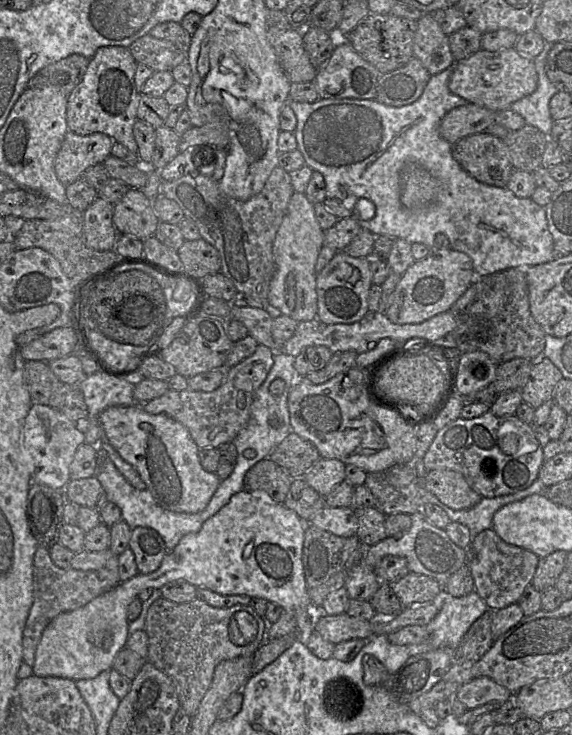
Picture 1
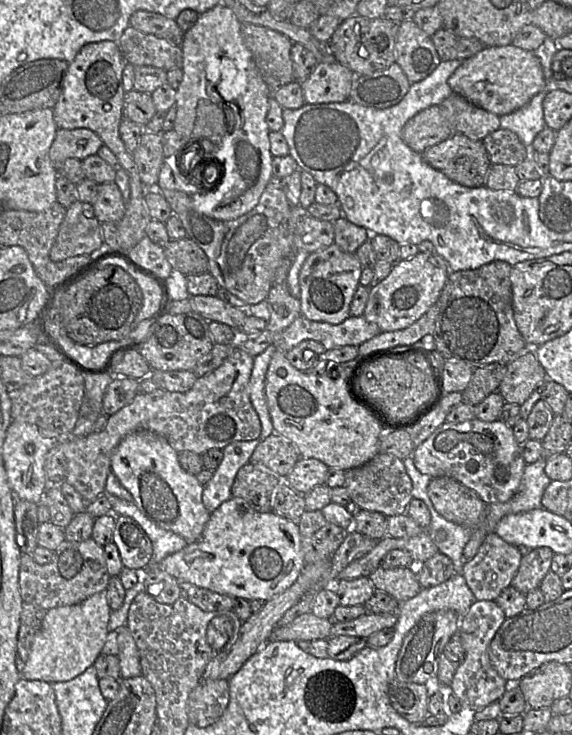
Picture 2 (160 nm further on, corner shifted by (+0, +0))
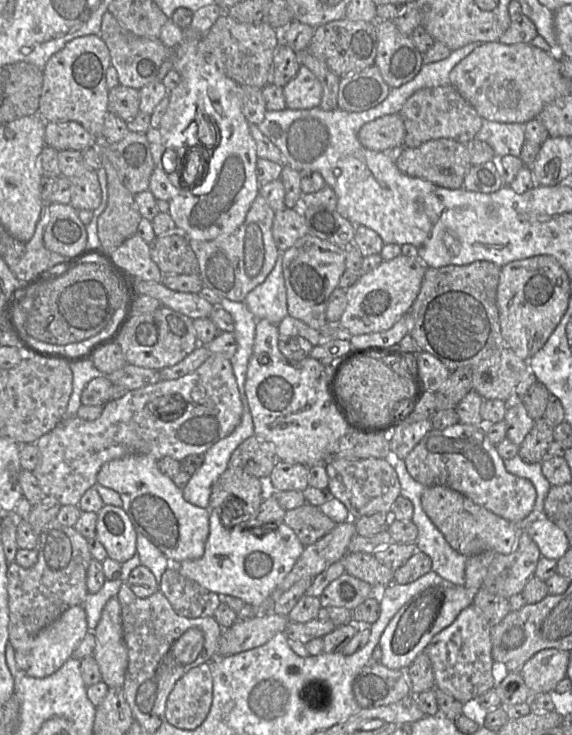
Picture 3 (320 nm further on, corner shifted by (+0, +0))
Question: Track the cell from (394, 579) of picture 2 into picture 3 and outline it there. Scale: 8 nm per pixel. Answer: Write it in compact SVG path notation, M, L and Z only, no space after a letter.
M347 552L340 561L346 573L378 591L394 583L394 572L380 563L373 554Z

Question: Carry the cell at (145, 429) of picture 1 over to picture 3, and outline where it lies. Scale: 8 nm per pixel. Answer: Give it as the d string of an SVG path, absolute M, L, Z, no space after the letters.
M131 454L108 461L97 474L97 483L120 495L122 508L136 532L155 545L172 565L199 559L204 554L209 536L210 511L187 502L182 490L160 472L158 460L148 455Z

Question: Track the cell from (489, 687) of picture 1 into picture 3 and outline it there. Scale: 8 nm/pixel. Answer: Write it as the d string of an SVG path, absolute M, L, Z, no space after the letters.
M473 605L460 612L455 621L436 634L423 651L431 662L435 688L462 704L496 687L493 676L491 625Z

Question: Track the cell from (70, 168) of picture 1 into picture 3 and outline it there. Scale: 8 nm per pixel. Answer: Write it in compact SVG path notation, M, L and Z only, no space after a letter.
M75 121L47 122L45 126L45 145L57 151L84 151L95 145L95 138Z

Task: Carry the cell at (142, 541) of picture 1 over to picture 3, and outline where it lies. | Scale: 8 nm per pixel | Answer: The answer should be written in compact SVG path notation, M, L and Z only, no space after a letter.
M104 505L97 512L96 536L108 557L120 564L137 553L137 532L122 507Z

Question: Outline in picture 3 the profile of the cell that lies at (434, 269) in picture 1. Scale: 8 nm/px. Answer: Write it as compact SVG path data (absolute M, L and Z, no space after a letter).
M399 255L362 274L347 290L347 306L339 324L351 335L381 332L391 328L414 303L428 268L420 257Z

